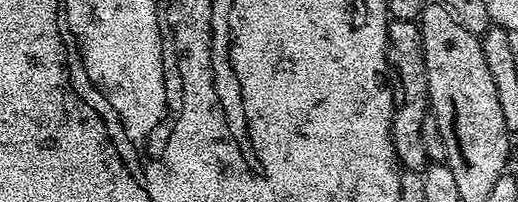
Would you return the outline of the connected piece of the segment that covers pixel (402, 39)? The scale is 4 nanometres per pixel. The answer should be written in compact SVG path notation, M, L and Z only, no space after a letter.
M392 18L387 24L387 65L393 80L393 106L391 109L391 144L403 171L425 172L429 160L425 153L425 140L421 138L421 125L429 117L427 97L427 70L423 34L416 20Z

